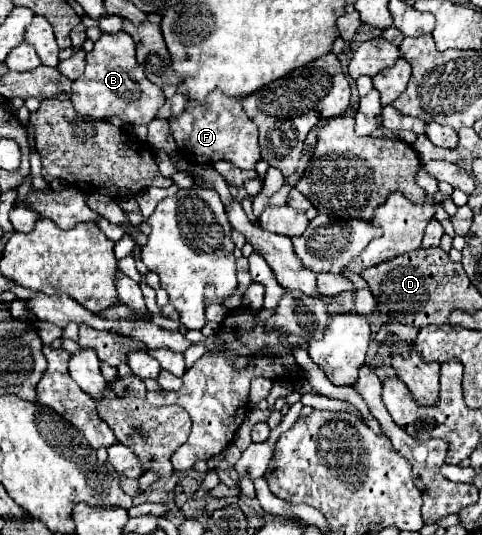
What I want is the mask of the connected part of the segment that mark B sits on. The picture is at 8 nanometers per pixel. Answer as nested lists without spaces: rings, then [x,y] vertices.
[[[123,31],[119,33],[103,33],[91,53],[87,53],[85,73],[73,81],[71,87],[71,103],[79,115],[87,115],[93,119],[109,119],[119,117],[129,125],[149,125],[155,119],[157,109],[165,103],[165,95],[161,87],[153,85],[141,65],[135,61],[135,43]]]

